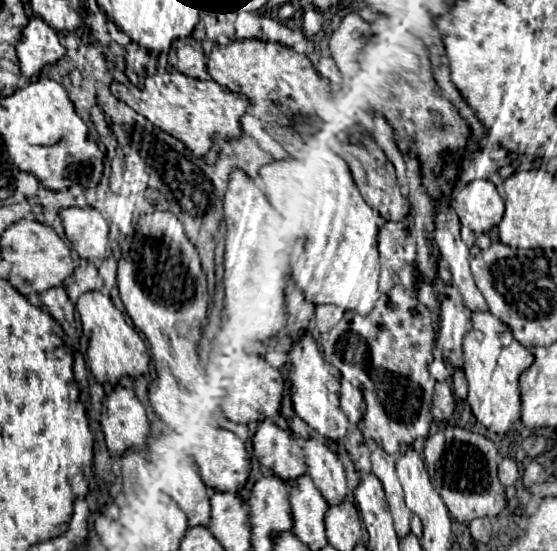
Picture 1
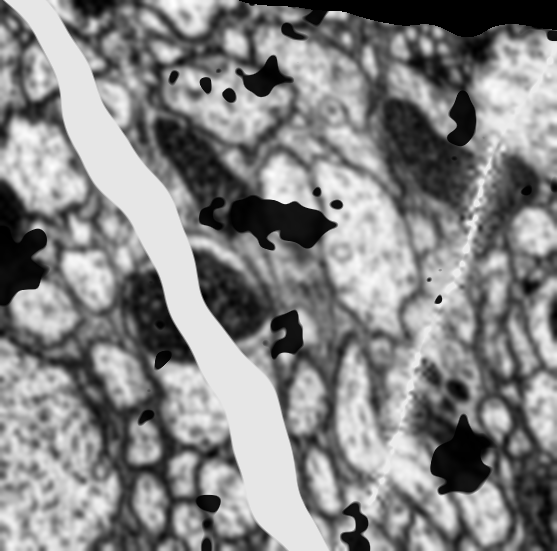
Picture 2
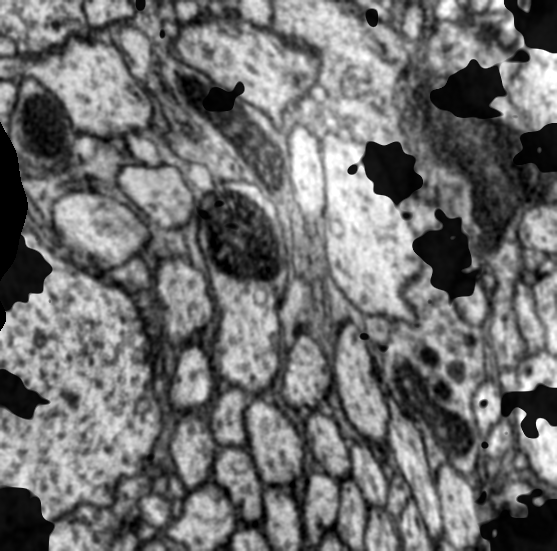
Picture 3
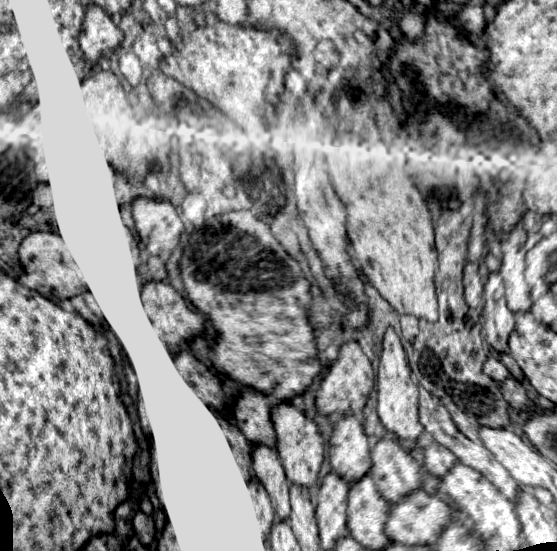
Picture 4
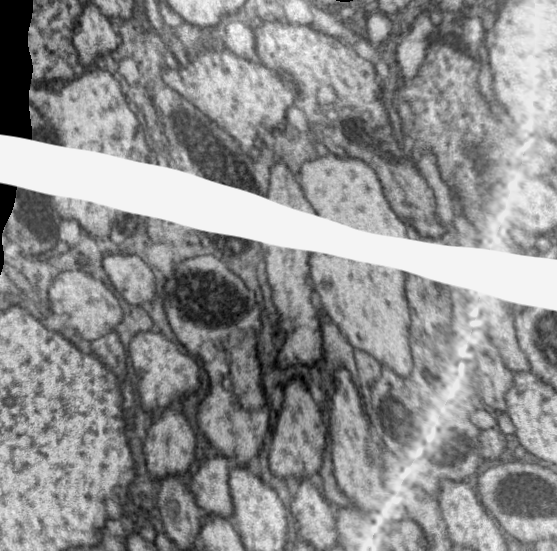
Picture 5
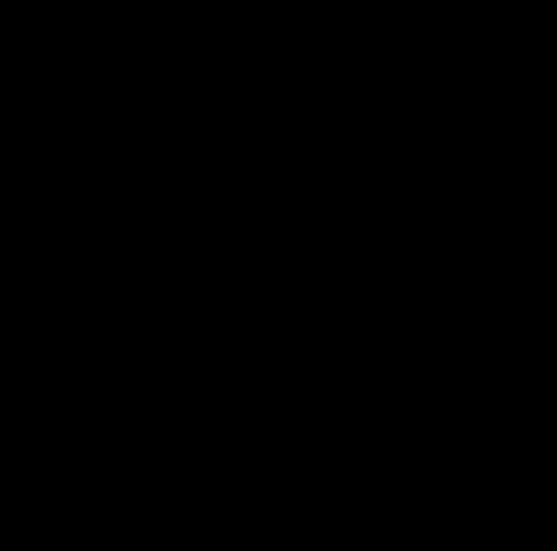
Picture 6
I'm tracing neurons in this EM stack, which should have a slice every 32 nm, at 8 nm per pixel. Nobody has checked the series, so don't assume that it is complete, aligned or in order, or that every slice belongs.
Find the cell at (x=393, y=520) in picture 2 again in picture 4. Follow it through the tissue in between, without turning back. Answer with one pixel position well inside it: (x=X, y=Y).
(x=439, y=460)

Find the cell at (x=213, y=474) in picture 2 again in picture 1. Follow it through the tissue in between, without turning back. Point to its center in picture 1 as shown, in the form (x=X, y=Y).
(x=221, y=455)

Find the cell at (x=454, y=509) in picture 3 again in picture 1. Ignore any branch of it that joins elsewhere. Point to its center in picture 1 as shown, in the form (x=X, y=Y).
(x=419, y=493)

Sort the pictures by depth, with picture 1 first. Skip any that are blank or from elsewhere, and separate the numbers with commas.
1, 5, 4, 3, 2

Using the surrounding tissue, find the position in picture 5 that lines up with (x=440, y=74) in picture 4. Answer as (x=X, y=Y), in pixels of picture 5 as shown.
(x=437, y=96)

